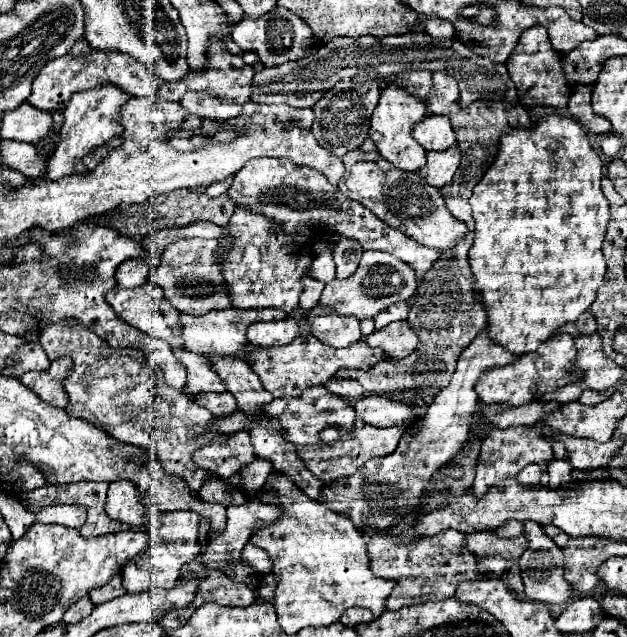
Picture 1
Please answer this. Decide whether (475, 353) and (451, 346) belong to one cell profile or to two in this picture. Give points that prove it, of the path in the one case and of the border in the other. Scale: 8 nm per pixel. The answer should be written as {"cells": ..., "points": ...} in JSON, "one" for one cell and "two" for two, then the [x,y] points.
{"cells":"two","points":[[428,403],[433,401],[438,392],[450,383],[456,371],[457,361],[462,350],[467,348],[476,339],[476,336],[487,327]]}

